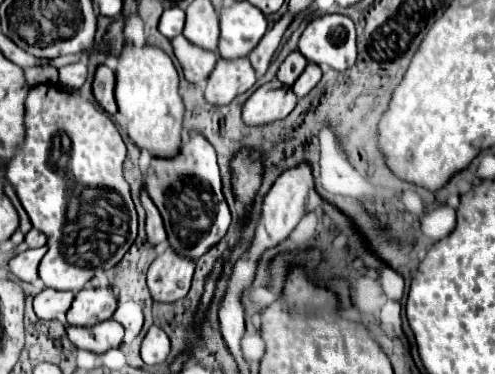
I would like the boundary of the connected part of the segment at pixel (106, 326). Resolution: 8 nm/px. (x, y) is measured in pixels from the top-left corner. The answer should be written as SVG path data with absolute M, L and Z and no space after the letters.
M107 319L93 327L75 327L67 325L69 341L77 349L87 349L93 353L105 353L113 347L119 347L123 341L123 325L115 319Z

